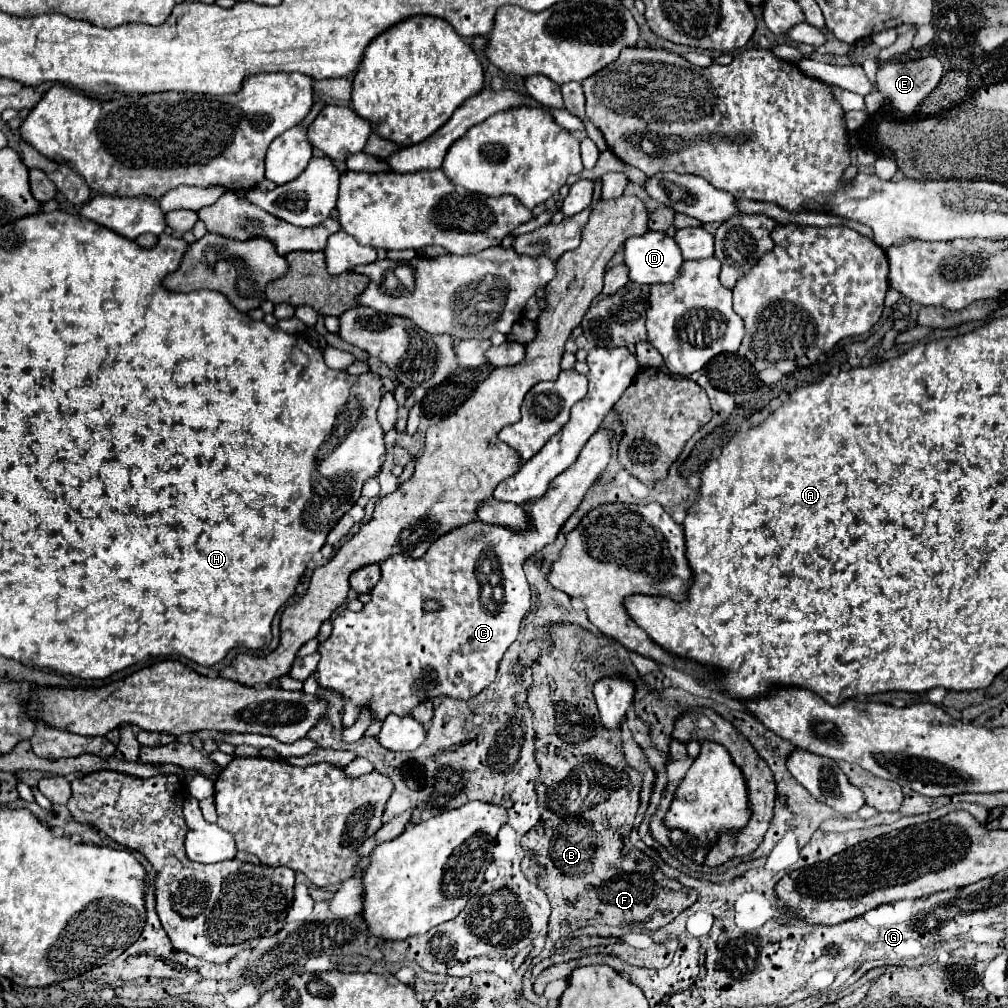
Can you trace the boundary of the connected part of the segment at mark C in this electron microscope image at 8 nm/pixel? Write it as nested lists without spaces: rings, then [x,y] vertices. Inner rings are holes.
[[[596,431],[582,447],[578,459],[550,481],[546,497],[524,505],[530,517],[530,529],[526,529],[526,533],[514,533],[510,529],[502,529],[502,525],[486,525],[484,521],[474,519],[438,537],[438,541],[434,541],[426,551],[426,557],[388,557],[382,561],[382,579],[370,591],[370,603],[366,603],[358,613],[348,609],[340,611],[334,617],[330,637],[318,647],[322,659],[316,669],[316,681],[320,687],[342,695],[344,727],[352,727],[356,723],[364,705],[370,705],[372,721],[384,721],[390,713],[402,717],[410,715],[416,705],[428,699],[470,699],[494,681],[504,651],[518,637],[520,621],[530,611],[530,587],[526,583],[522,563],[558,537],[564,521],[574,513],[588,487],[606,469],[610,461],[610,437],[610,431]],[[426,601],[436,601],[440,609],[426,611]]]

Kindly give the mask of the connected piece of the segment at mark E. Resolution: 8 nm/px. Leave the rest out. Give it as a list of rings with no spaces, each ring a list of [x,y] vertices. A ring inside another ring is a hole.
[[[932,55],[916,59],[916,61],[904,61],[904,63],[886,61],[886,63],[880,63],[878,67],[876,87],[902,115],[912,115],[918,111],[918,105],[926,99],[926,95],[938,85],[942,75],[944,75],[944,65],[938,57],[932,57]]]

